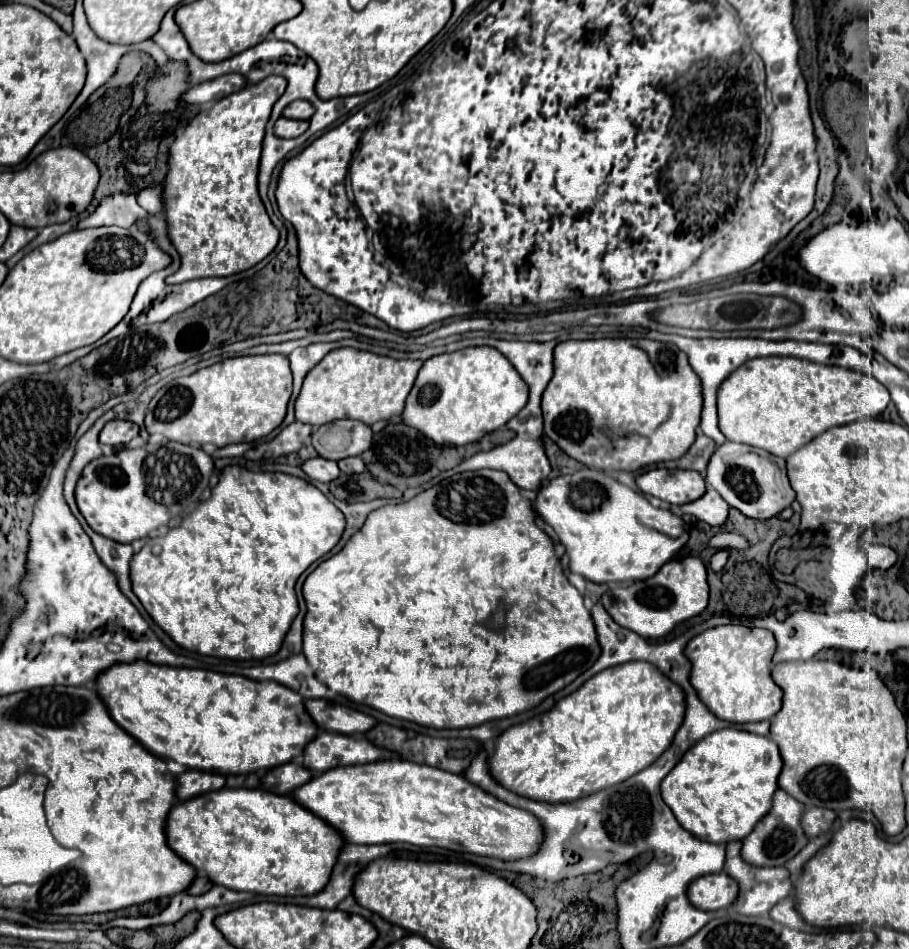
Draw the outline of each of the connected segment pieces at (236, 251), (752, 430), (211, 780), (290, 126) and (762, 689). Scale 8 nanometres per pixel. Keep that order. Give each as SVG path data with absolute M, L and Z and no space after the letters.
M267 76L257 84L249 84L239 92L233 92L211 108L201 110L185 128L185 132L173 142L169 172L165 176L165 220L169 224L169 236L181 254L181 268L167 278L169 284L181 284L203 276L231 276L243 272L265 256L269 256L277 242L279 230L273 226L257 188L259 160L263 148L265 126L271 116L273 104L285 92L287 80L281 76Z
M767 356L737 368L721 384L717 400L719 426L727 440L787 458L833 426L877 418L889 404L889 392L869 374L803 358Z
M187 770L177 776L177 798L189 800L213 790L219 790L225 786L225 776L215 772L203 772L203 770Z
M281 116L281 118L275 122L275 134L277 134L279 138L297 138L297 136L301 136L307 128L309 128L309 122L307 122L307 120L289 120L289 118Z
M717 626L701 632L687 644L687 658L693 664L691 682L709 710L727 722L771 720L781 710L783 690L771 678L771 658L777 642L769 630L747 626Z

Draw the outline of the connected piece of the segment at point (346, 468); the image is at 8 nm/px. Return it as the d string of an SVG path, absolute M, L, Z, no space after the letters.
M353 456L353 458L345 458L345 460L339 460L339 470L343 474L359 474L365 470L365 464L359 456Z

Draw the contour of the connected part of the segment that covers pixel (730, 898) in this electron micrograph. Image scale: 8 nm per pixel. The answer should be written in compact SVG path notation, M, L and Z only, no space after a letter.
M725 872L701 876L689 886L689 900L701 910L727 908L737 900L737 894L737 882L733 882L733 878Z

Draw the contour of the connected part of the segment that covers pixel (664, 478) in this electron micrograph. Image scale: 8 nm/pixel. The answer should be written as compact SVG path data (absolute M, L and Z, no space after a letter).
M649 470L637 478L637 486L669 504L687 504L705 494L705 478L693 470Z

